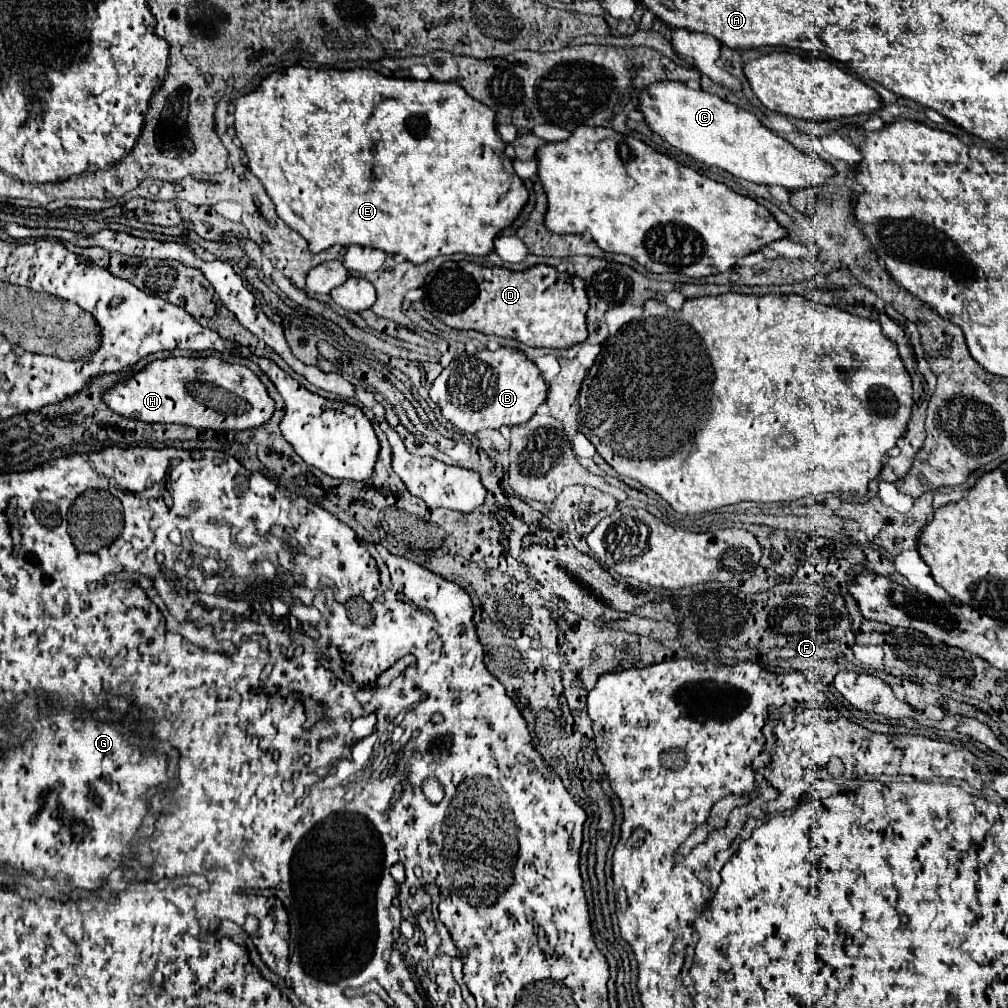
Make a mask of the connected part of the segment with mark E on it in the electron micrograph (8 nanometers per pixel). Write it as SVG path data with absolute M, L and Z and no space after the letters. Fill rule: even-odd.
M290 66L284 72L274 72L262 80L262 84L234 100L230 100L234 112L234 130L242 142L242 150L248 160L250 172L260 178L266 194L272 198L278 216L296 230L306 242L310 252L322 252L334 244L340 246L368 246L384 250L386 254L402 254L414 264L422 264L440 254L464 252L472 256L484 256L492 252L492 242L498 232L514 222L522 206L528 200L528 190L512 168L512 160L504 154L506 144L498 138L494 128L494 112L474 100L456 82L414 80L414 78L388 78L368 68L336 70L336 68L304 68Z

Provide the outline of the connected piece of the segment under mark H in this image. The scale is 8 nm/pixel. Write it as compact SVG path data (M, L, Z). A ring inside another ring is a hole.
M216 356L156 360L124 384L108 390L104 402L114 412L146 424L182 424L214 432L260 428L276 410L276 402L252 370L222 362Z

